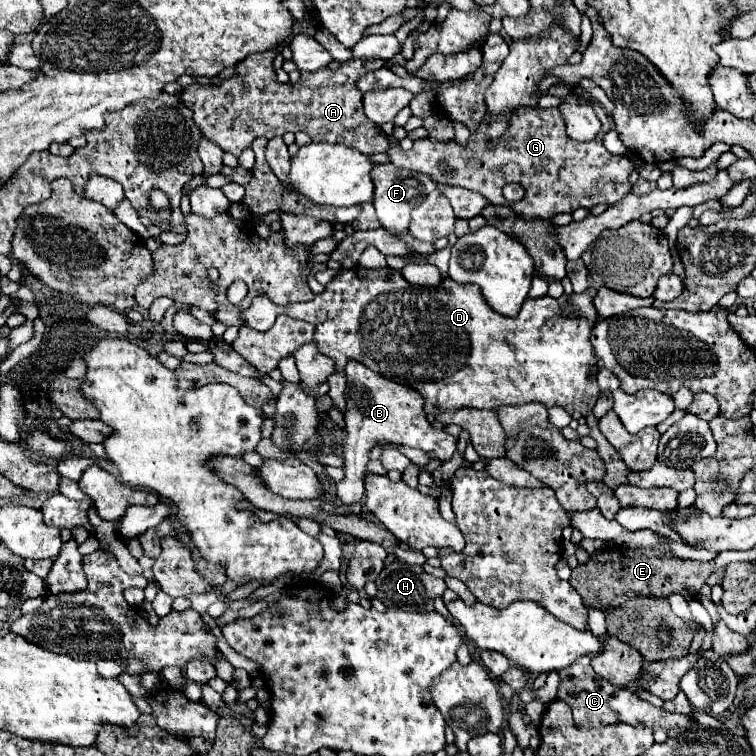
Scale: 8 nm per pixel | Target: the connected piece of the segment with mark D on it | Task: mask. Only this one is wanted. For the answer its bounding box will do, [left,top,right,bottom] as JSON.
[242,266,600,416]

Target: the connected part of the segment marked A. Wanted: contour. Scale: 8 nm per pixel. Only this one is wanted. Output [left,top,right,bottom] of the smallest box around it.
[180,52,390,156]

